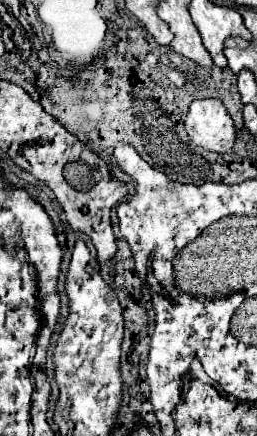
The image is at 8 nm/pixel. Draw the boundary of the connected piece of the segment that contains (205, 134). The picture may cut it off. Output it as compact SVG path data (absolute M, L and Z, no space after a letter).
M217 98L195 100L185 116L185 128L197 146L211 152L231 152L237 132L227 108Z

